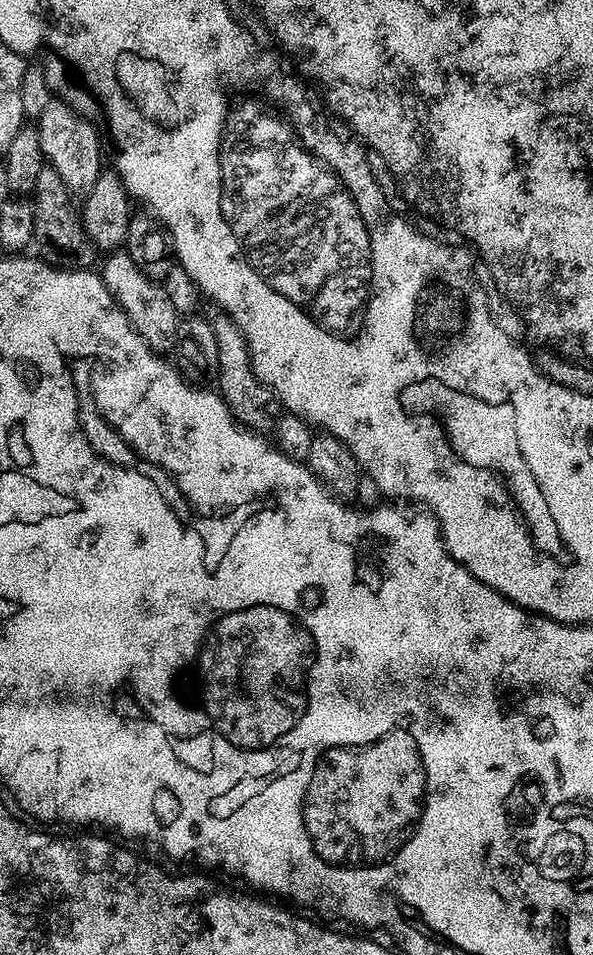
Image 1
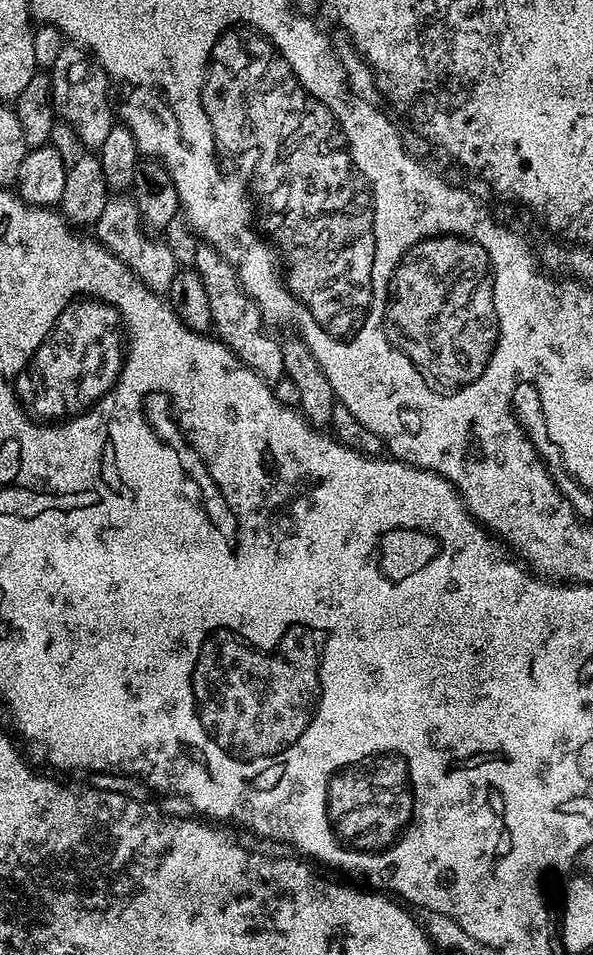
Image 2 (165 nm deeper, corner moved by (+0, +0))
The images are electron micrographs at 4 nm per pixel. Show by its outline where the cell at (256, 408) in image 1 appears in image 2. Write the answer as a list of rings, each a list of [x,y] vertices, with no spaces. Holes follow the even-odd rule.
[[[200,246],[192,267],[202,278],[202,286],[206,289],[212,328],[217,339],[227,345],[244,365],[258,373],[266,384],[273,386],[284,376],[281,343],[266,332],[266,321],[260,307],[240,284],[237,265],[227,260],[219,247]]]

